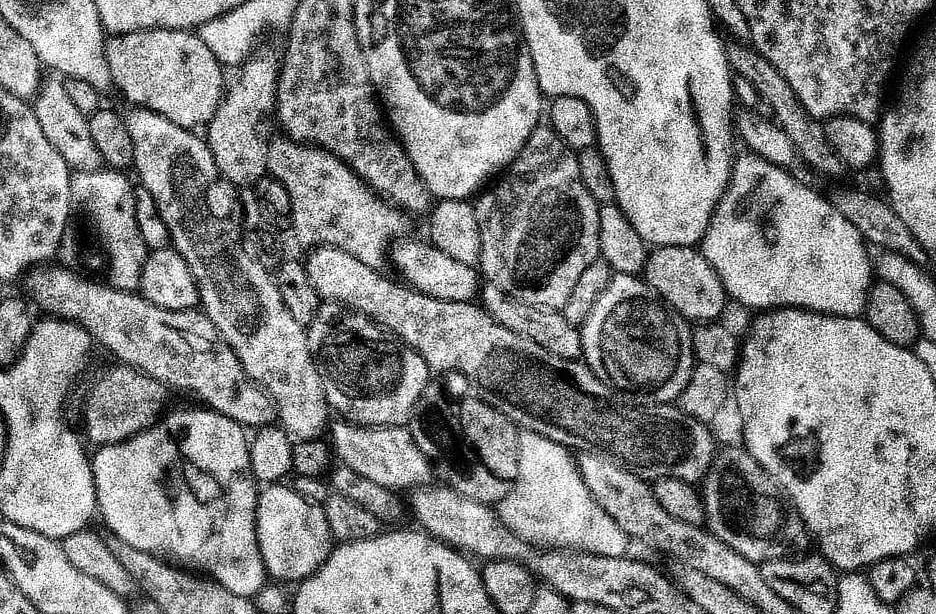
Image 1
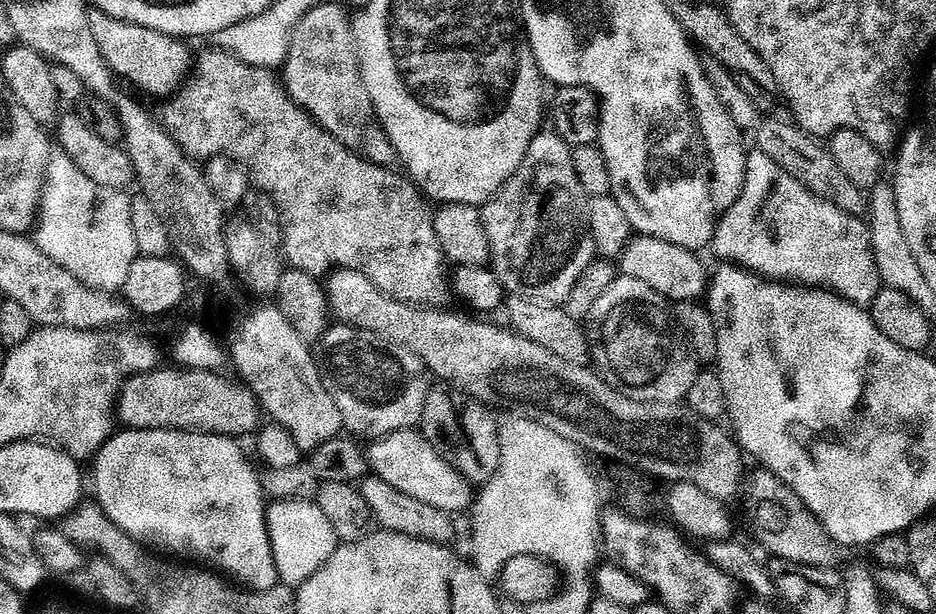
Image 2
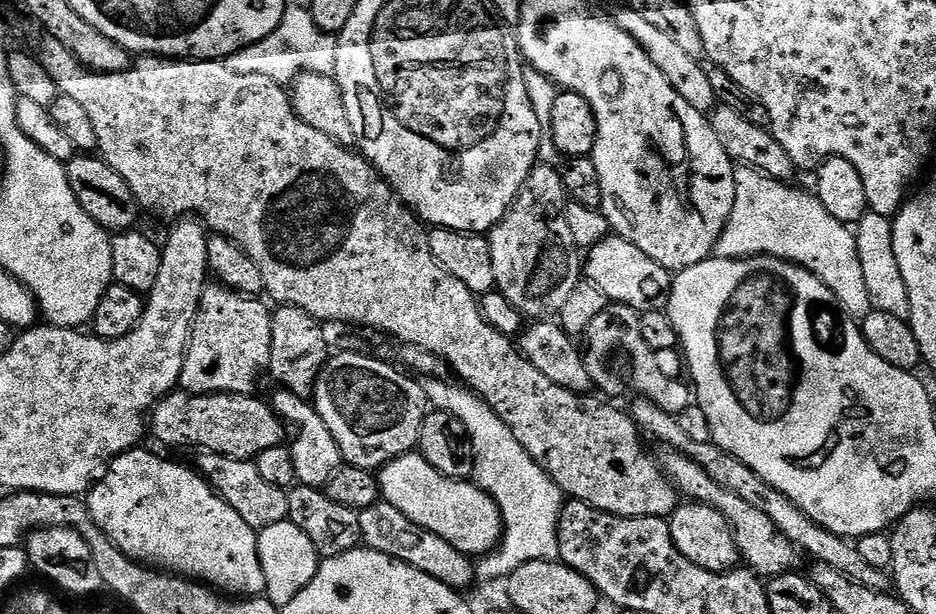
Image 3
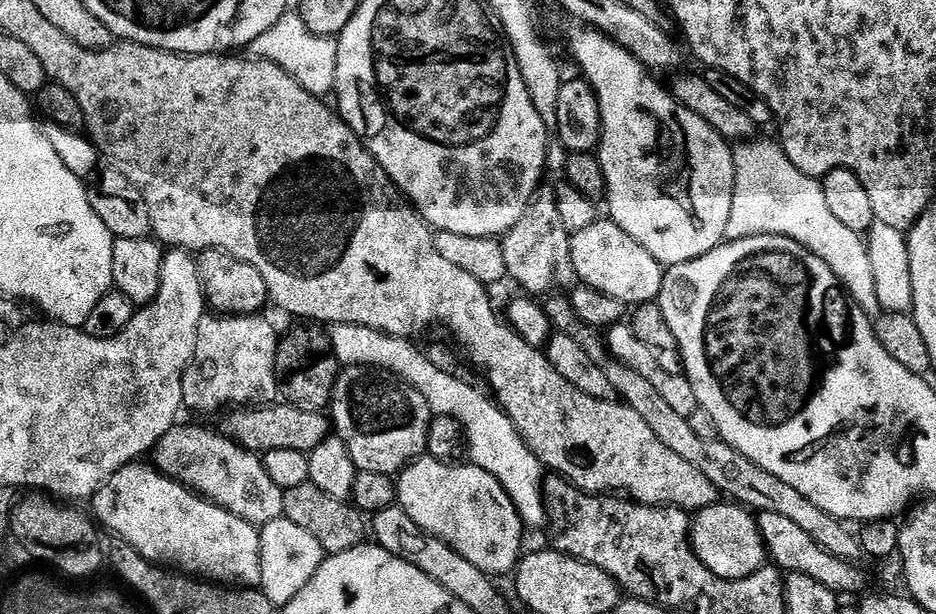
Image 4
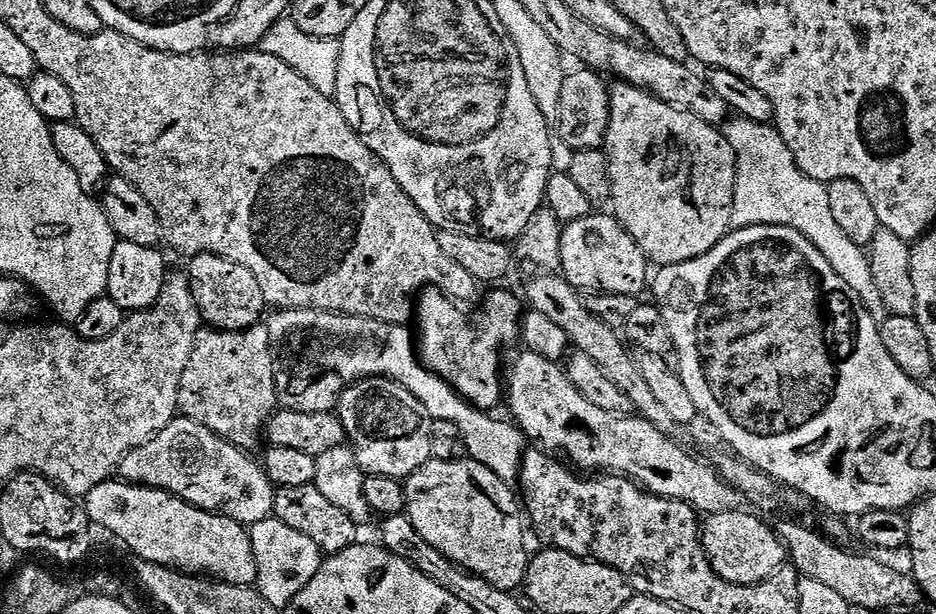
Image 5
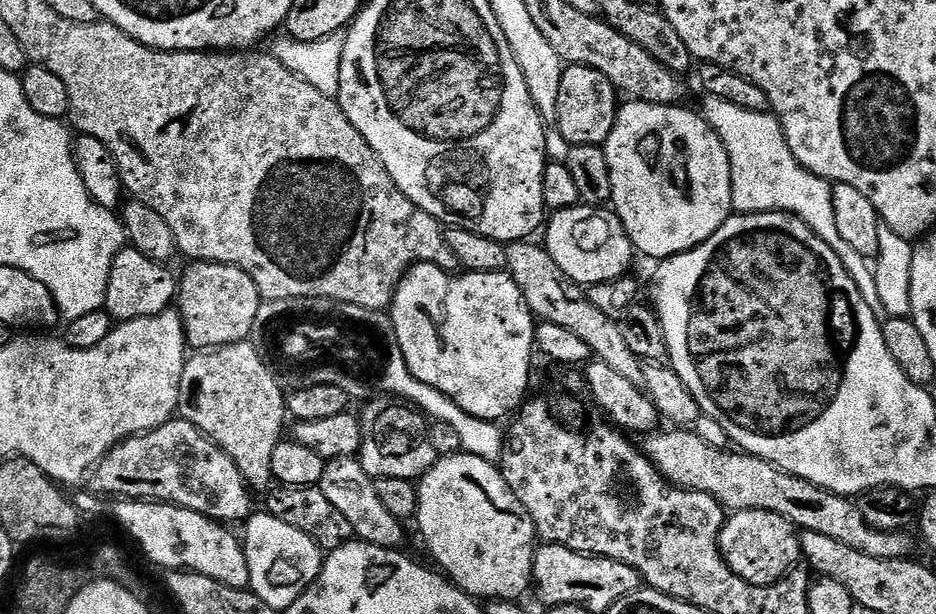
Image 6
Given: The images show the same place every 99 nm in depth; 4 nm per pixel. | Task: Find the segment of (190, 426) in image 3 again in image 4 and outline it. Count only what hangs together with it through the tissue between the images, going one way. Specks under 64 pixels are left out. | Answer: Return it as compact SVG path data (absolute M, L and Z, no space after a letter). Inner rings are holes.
M276 402L271 406L248 406L243 410L229 411L225 416L228 417L224 420L223 435L245 451L257 454L270 450L298 450L310 454L330 435L330 420L324 412L298 410L287 402Z

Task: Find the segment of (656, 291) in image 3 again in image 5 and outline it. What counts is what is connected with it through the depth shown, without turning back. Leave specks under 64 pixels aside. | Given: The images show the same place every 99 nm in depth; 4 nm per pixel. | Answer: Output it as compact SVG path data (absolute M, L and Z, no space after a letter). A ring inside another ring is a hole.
M593 214L586 218L578 218L574 222L563 225L561 234L561 273L564 279L568 280L578 290L592 288L593 293L613 292L614 294L626 294L627 296L639 297L640 291L647 289L650 284L650 261L644 251L636 245L634 238L615 215L599 216Z

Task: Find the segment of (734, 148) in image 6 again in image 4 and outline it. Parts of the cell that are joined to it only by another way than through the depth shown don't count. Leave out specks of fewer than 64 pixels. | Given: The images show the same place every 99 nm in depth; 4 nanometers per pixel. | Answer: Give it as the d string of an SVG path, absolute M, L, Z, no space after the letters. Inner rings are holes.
M775 143L747 145L748 168L736 171L734 206L728 223L729 241L753 238L793 240L813 252L840 279L845 292L874 322L884 311L874 287L874 270L870 270L870 254L865 237L849 230L831 212L826 203L824 185L815 176L802 174Z

